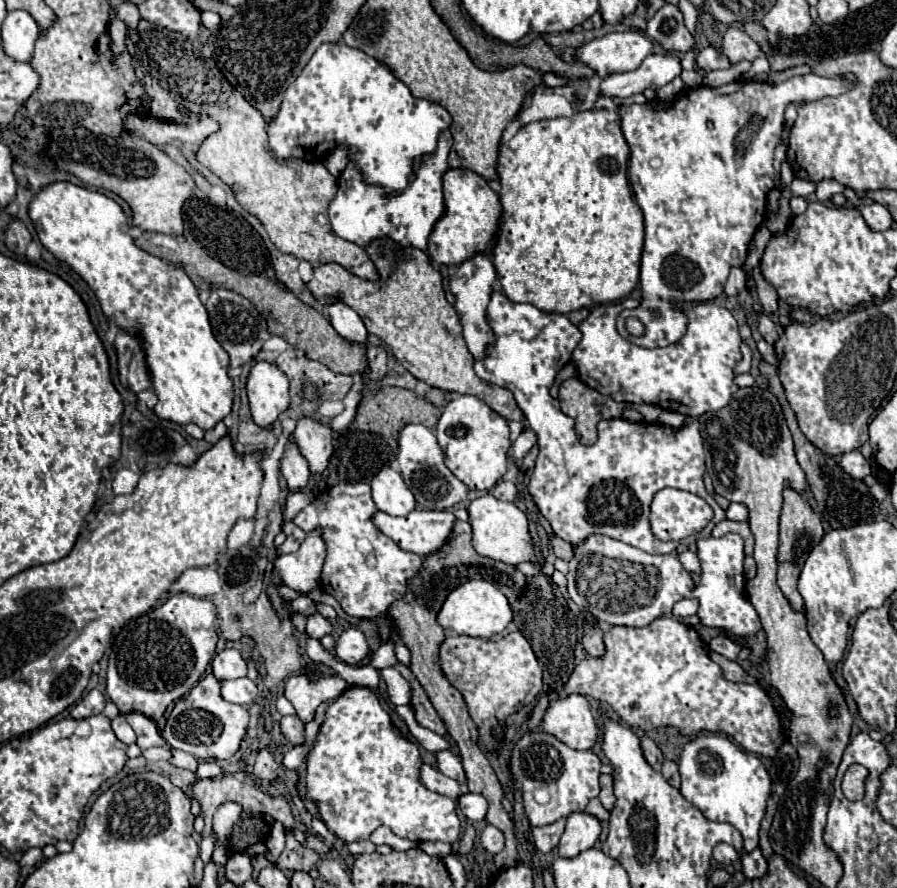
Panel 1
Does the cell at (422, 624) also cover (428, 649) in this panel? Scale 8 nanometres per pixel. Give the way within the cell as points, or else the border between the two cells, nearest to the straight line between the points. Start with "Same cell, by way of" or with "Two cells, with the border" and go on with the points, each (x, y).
Same cell, by way of (431, 637)

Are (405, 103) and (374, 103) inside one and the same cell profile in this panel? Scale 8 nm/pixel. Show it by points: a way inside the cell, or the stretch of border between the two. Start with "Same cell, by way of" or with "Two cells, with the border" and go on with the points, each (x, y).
Same cell, by way of (390, 101)

